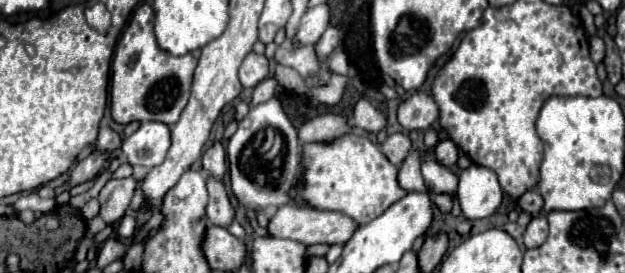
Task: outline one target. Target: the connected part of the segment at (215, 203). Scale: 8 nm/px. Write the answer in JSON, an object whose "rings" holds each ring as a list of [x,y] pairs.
{"rings":[[[210,178],[208,194],[210,194],[210,202],[206,206],[206,214],[208,214],[210,224],[220,226],[220,228],[228,228],[234,220],[234,208],[228,200],[228,194],[226,194],[224,186]]]}

